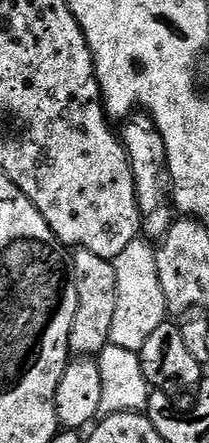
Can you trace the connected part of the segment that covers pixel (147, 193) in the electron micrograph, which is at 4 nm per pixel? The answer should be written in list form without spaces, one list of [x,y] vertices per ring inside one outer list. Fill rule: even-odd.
[[[135,111],[121,126],[120,136],[122,146],[126,148],[126,153],[130,157],[136,199],[142,209],[141,236],[154,243],[161,242],[162,238],[168,235],[168,231],[174,226],[176,220],[175,210],[171,208],[172,182],[168,167],[168,151],[164,147],[164,135],[160,135],[160,131],[149,113]]]

